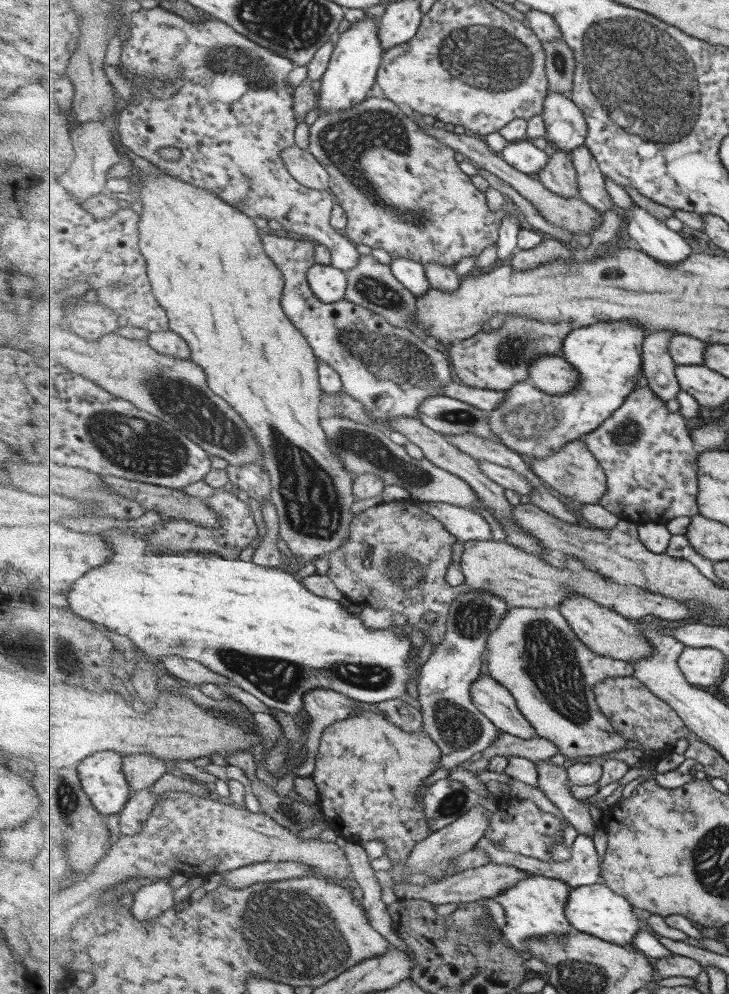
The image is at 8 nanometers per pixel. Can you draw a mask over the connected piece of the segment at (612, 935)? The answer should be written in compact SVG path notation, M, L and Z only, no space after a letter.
M605 882L573 888L566 902L566 917L575 931L618 946L628 947L630 944L635 944L635 938L641 932L641 921L636 909L625 896L609 888Z

